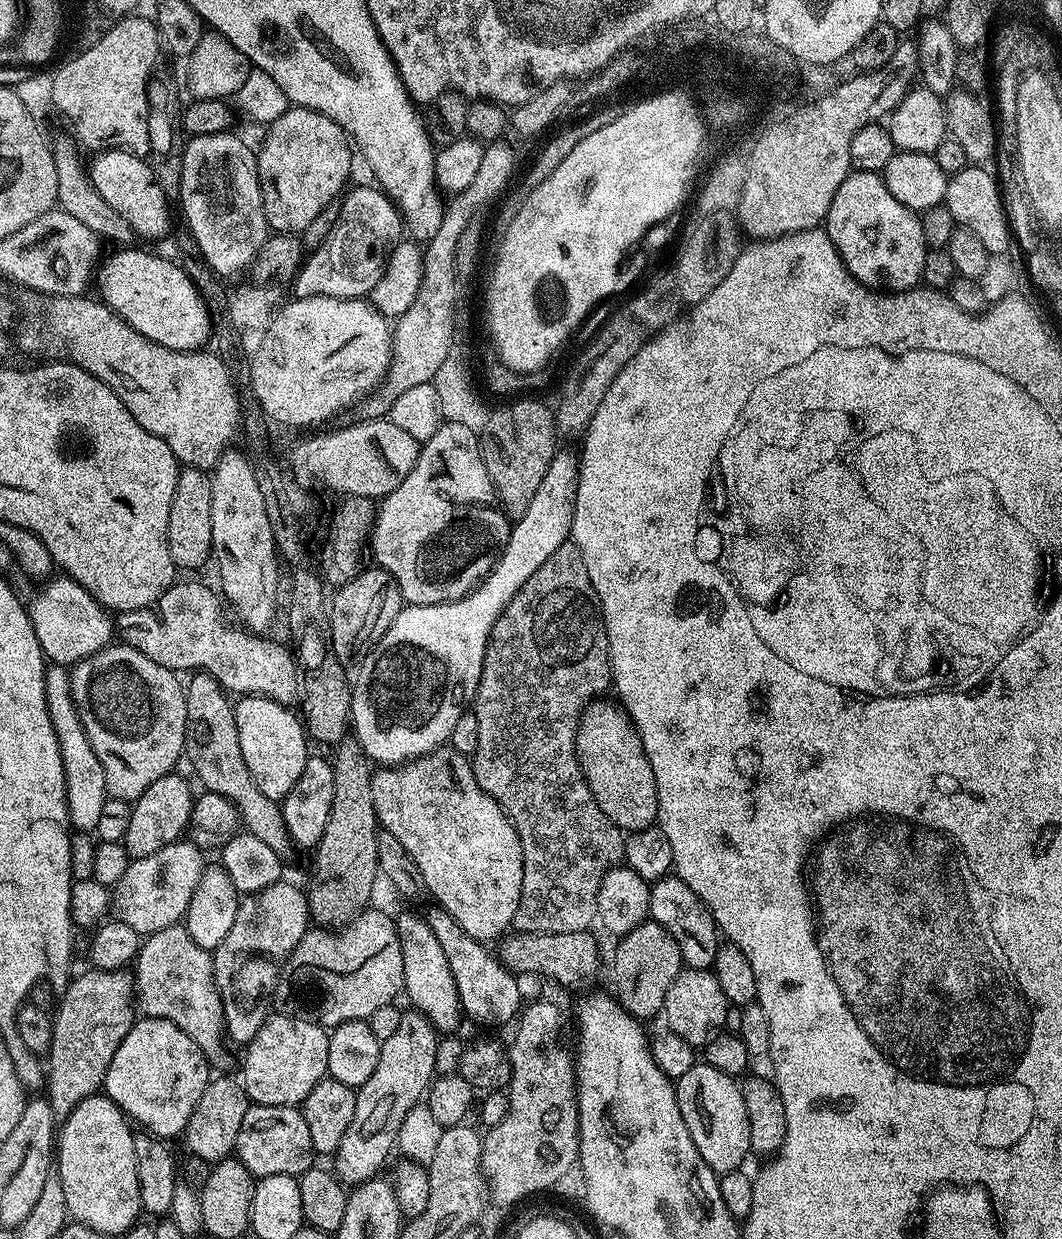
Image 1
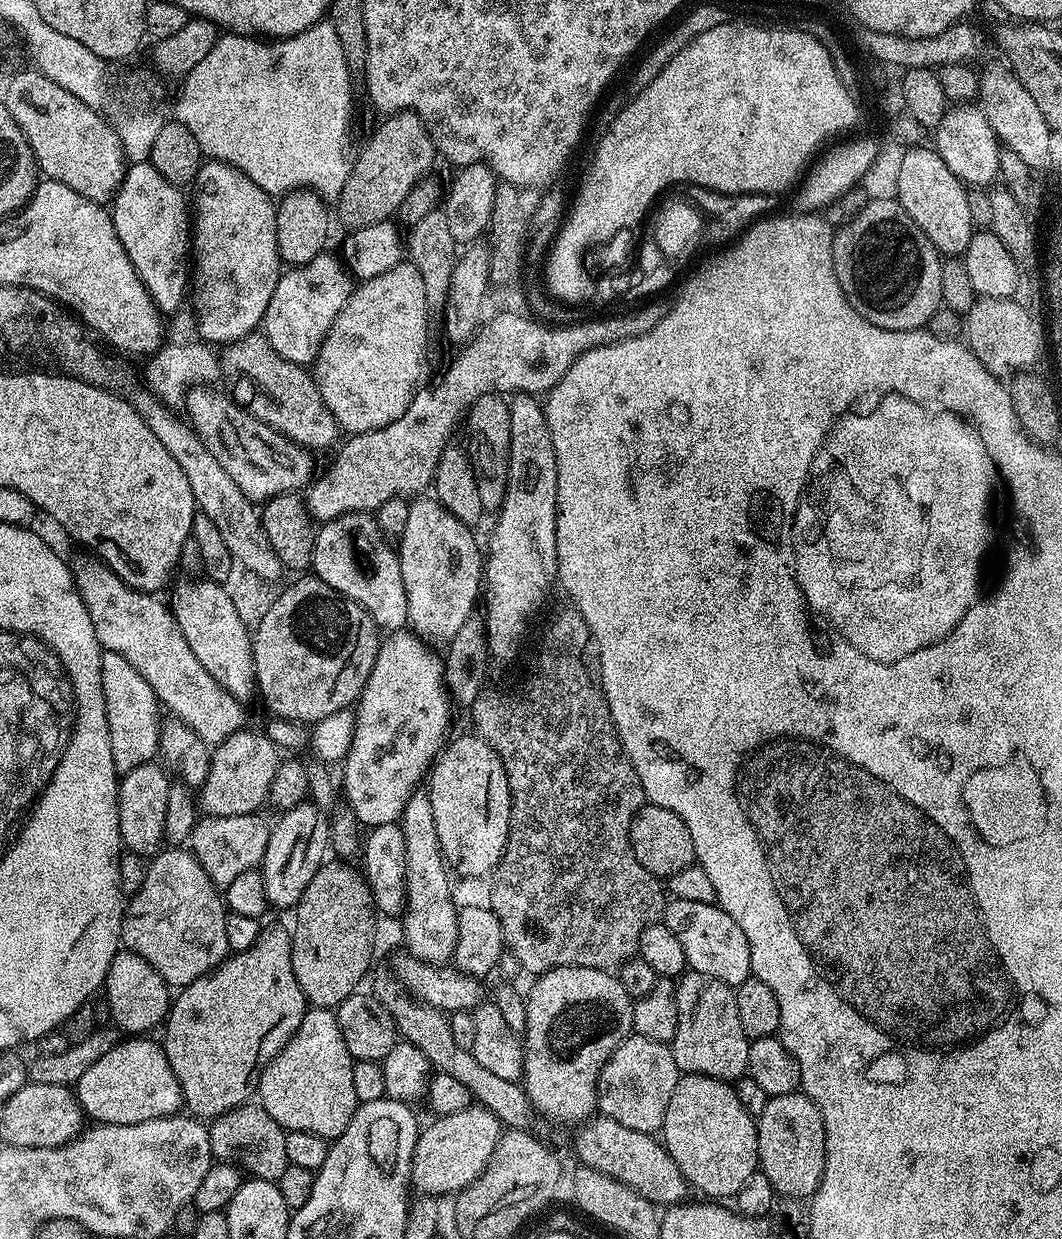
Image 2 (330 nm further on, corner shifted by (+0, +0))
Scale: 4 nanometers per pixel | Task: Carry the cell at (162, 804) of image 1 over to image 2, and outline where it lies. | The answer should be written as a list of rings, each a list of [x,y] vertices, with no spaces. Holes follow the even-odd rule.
[[[241,730],[211,749],[210,774],[199,789],[198,804],[208,816],[251,816],[268,800],[270,784],[282,759],[281,749],[263,731]]]

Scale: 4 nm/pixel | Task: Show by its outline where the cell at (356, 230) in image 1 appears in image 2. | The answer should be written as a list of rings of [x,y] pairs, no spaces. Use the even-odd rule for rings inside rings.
[[[322,254],[306,264],[292,266],[281,275],[278,286],[262,321],[262,334],[282,358],[301,366],[308,366],[320,353],[322,342],[334,326],[334,318],[352,297],[354,280],[347,269],[329,254]]]

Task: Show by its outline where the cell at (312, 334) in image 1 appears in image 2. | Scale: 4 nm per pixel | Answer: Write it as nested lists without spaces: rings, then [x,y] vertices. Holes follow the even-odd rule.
[[[402,262],[398,266],[386,270],[386,274],[378,274],[378,278],[370,278],[359,286],[353,287],[352,297],[348,299],[346,306],[342,306],[338,318],[334,318],[334,326],[330,326],[330,330],[320,347],[320,353],[314,361],[314,379],[318,390],[330,410],[330,414],[334,414],[334,418],[345,433],[376,431],[379,428],[389,426],[395,419],[402,417],[406,408],[410,406],[411,398],[421,383],[420,367],[423,366],[424,355],[428,352],[428,304],[430,304],[430,297],[426,294],[426,282],[422,280],[422,270],[411,262]]]

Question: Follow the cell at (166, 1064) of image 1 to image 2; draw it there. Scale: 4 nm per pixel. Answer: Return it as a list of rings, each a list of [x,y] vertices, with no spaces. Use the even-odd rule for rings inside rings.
[[[124,1038],[115,1044],[74,1086],[80,1111],[96,1124],[133,1124],[159,1116],[175,1116],[181,1111],[184,1099],[170,1070],[163,1047],[152,1038]]]

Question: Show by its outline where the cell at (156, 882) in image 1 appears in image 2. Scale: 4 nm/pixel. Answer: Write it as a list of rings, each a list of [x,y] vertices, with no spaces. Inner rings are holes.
[[[253,814],[251,816],[208,816],[197,819],[196,828],[192,831],[190,851],[198,858],[198,862],[210,874],[210,878],[216,883],[217,888],[227,888],[238,874],[246,874],[246,870],[256,868],[266,854],[266,842],[270,831],[269,821],[263,820],[263,815]]]

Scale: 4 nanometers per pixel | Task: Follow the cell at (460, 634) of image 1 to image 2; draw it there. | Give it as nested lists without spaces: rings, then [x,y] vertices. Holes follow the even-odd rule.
[[[401,630],[385,635],[380,642],[374,670],[370,670],[370,678],[360,691],[359,701],[355,705],[356,729],[348,755],[342,761],[342,796],[360,819],[361,825],[369,829],[399,821],[406,802],[412,793],[417,791],[419,784],[416,783],[419,780],[421,783],[425,772],[440,755],[449,735],[447,732],[450,697],[448,689],[444,686],[444,666],[441,659],[434,658],[430,652],[433,651],[411,631]]]

